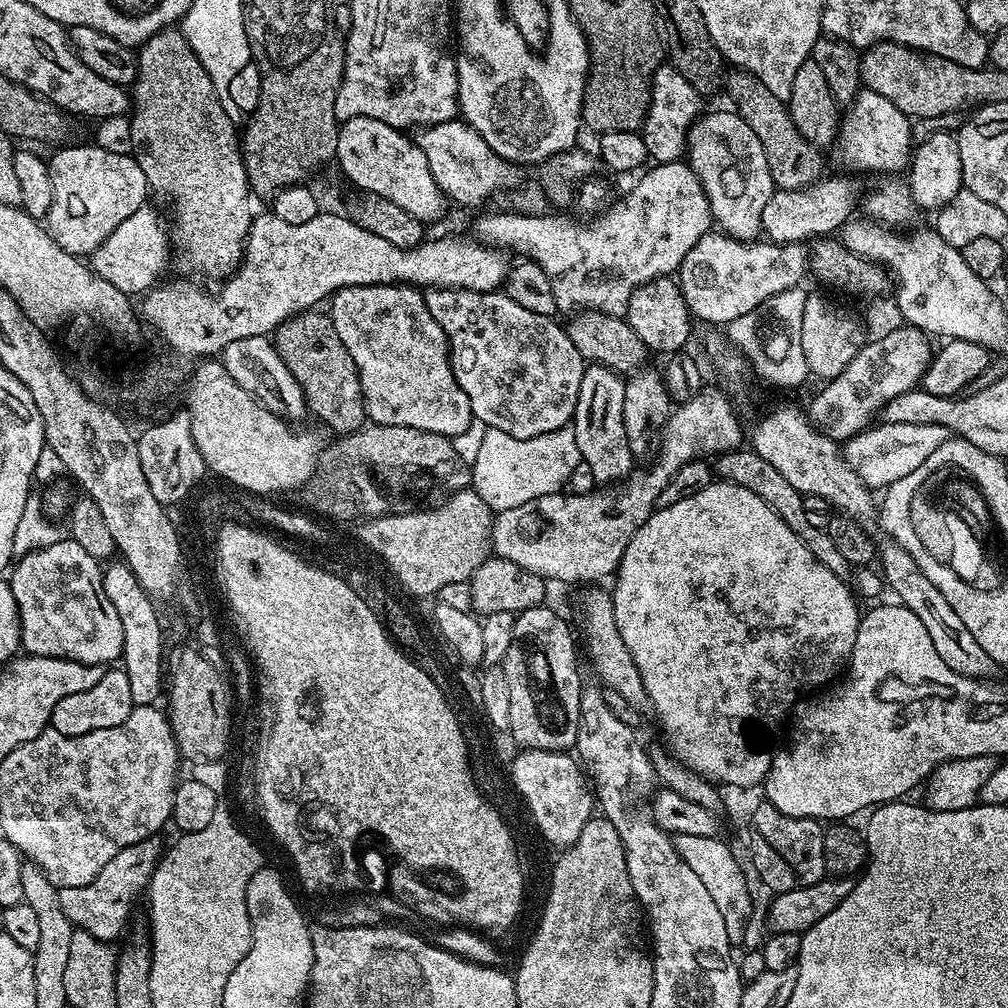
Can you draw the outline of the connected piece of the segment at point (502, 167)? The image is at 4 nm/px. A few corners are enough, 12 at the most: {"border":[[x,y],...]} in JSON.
{"border":[[463,119],[414,141],[449,201],[468,208],[521,183]]}

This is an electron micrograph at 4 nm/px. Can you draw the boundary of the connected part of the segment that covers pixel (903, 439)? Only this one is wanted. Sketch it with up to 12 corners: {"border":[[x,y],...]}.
{"border":[[880,422],[850,437],[844,460],[883,490],[918,470],[946,426]]}

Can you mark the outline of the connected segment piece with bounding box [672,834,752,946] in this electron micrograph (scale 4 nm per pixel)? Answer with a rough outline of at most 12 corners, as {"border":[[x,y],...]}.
{"border":[[672,836],[686,866],[718,902],[740,946],[752,892],[720,838]]}

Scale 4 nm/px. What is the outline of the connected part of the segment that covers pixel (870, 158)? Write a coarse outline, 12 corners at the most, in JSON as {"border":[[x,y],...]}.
{"border":[[861,87],[830,145],[840,170],[903,173],[912,124]]}

